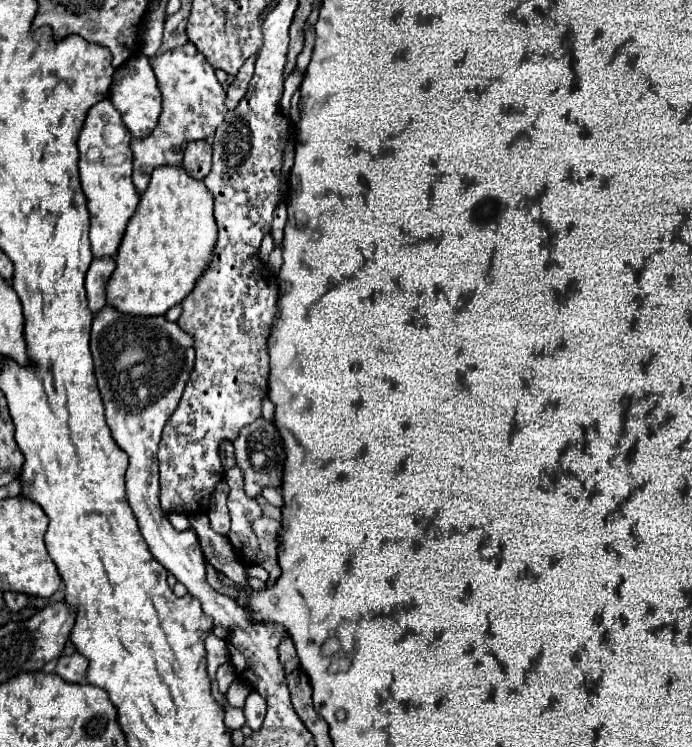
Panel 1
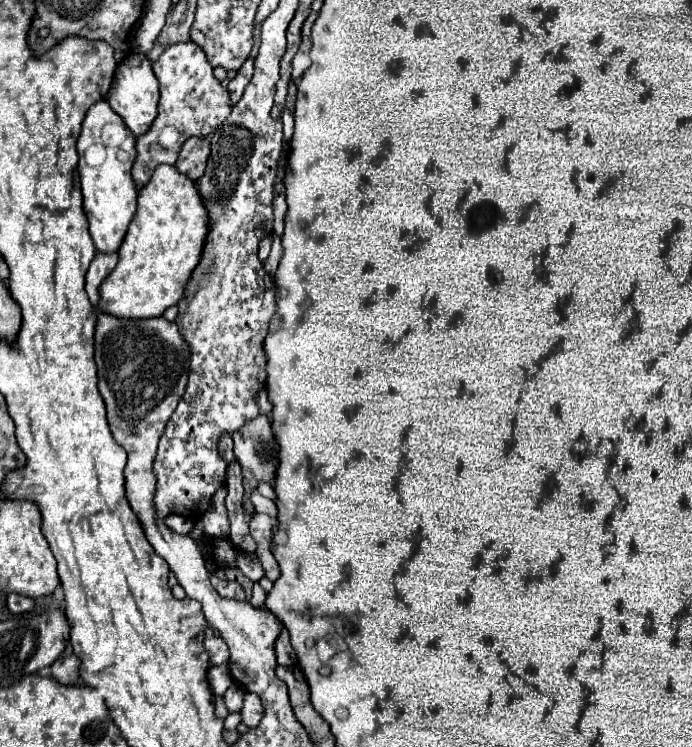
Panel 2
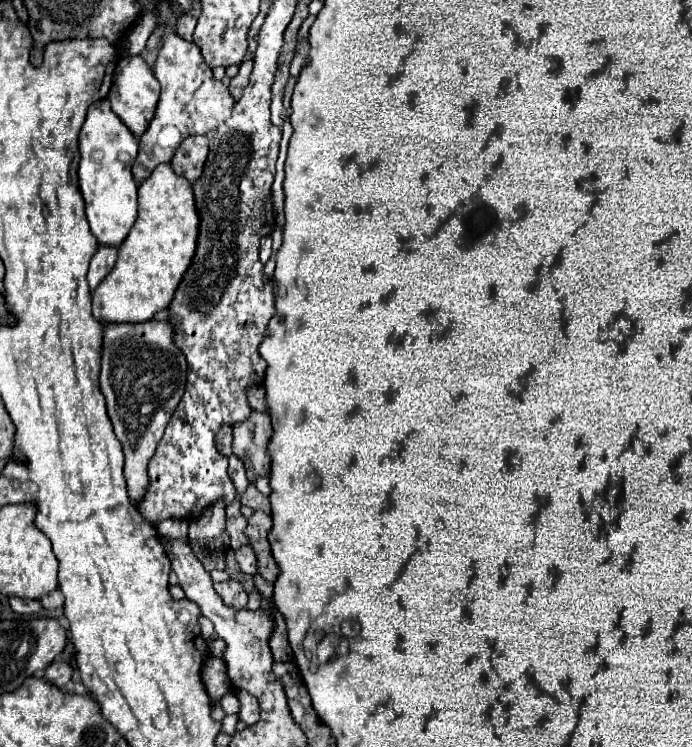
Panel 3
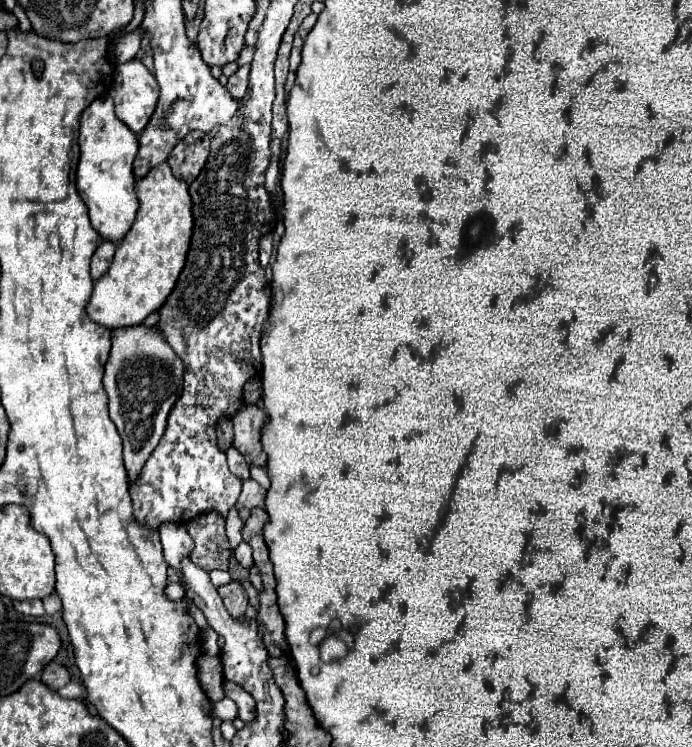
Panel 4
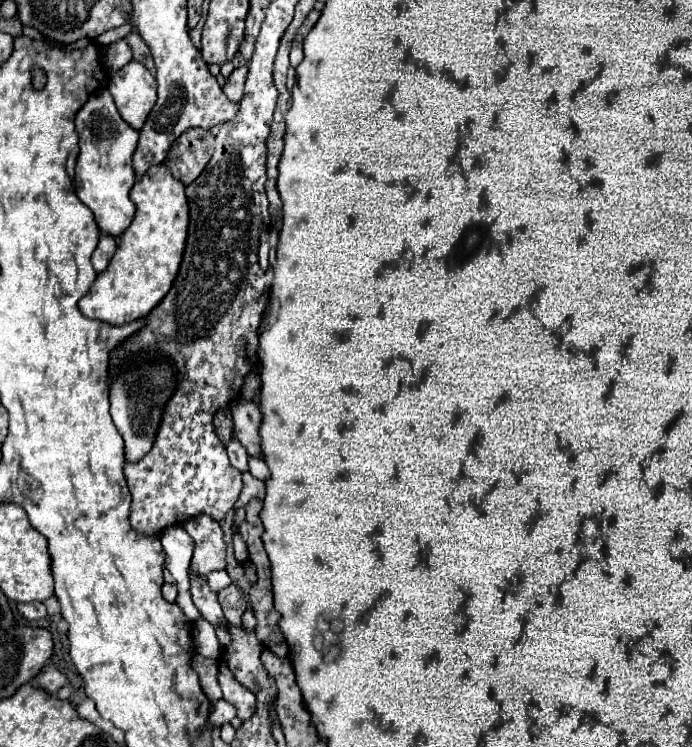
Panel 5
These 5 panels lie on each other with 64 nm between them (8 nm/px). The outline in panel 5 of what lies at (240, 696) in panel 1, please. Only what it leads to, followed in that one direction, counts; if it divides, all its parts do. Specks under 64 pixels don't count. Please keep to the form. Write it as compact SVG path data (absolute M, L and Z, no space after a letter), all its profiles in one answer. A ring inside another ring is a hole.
M218 700L216 704L212 704L212 712L208 718L208 728L220 728L224 722L230 722L236 716L236 708L232 704L228 704L226 700Z

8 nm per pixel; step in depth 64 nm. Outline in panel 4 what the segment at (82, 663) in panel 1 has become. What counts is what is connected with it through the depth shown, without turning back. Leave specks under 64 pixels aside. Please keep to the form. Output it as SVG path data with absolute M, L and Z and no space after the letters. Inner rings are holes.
M54 660L54 662L50 662L50 664L42 670L40 680L42 680L48 688L52 688L52 690L60 690L62 686L66 686L66 684L70 682L70 676L68 676L68 670Z

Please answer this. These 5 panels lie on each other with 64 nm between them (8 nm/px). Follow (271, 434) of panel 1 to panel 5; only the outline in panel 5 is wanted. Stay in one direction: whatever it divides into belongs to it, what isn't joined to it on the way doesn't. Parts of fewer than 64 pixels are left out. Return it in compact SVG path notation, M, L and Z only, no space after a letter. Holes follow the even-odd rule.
M238 398L236 402L230 404L230 412L234 420L234 438L238 438L244 444L250 456L262 456L260 434L258 434L262 422L260 408L250 400Z

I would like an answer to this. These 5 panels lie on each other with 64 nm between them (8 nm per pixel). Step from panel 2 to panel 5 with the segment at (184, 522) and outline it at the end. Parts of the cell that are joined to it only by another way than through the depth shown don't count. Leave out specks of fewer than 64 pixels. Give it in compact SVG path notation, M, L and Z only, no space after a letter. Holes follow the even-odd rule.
M172 526L166 528L160 534L164 552L166 552L166 568L170 570L170 574L176 580L178 586L178 598L176 604L180 604L180 610L186 614L188 620L198 620L200 612L196 610L196 606L192 604L190 598L190 560L192 560L192 552L194 552L194 544L192 538L188 536L188 532L182 526Z

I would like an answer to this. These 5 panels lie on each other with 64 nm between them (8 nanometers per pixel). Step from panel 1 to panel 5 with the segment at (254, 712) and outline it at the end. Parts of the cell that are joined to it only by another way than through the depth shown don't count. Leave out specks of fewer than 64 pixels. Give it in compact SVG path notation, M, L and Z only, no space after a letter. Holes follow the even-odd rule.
M220 658L220 672L218 672L218 682L220 682L220 688L224 692L224 700L234 704L236 710L238 710L238 718L240 720L248 720L252 714L254 714L254 708L256 708L256 696L246 688L242 686L232 670L228 668L228 662L224 658Z

